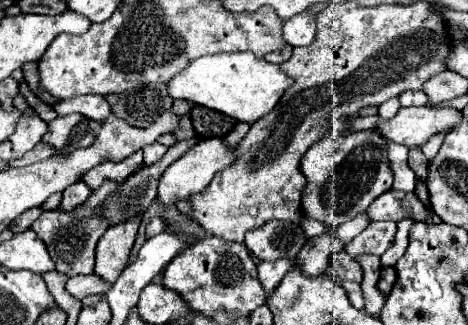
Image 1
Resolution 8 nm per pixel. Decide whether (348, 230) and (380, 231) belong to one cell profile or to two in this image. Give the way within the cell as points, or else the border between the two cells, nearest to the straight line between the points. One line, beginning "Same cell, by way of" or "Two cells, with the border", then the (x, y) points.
Two cells, with the border (343, 246), (352, 243), (352, 240), (359, 236), (360, 232), (363, 232), (364, 228), (371, 221)

